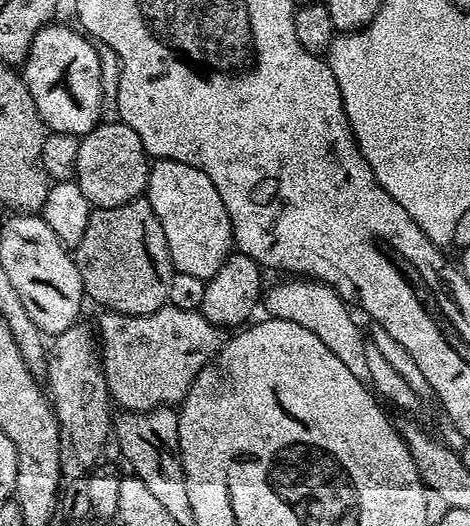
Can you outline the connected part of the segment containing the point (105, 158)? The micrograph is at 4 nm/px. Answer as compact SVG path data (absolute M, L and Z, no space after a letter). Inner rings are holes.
M121 122L106 123L99 123L79 139L76 154L76 183L94 208L111 208L139 199L146 191L146 177L150 174L148 157L136 130Z

